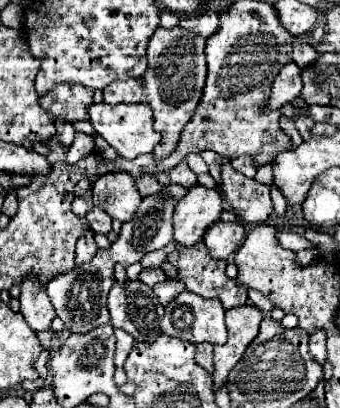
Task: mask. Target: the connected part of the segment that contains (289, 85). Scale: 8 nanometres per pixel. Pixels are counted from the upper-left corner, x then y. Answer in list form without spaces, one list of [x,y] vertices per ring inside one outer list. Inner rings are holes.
[[[289,62],[277,74],[277,78],[271,86],[269,104],[265,104],[265,108],[261,108],[261,112],[273,112],[273,110],[279,110],[283,104],[291,104],[299,96],[299,92],[301,92],[299,66],[295,62]]]

